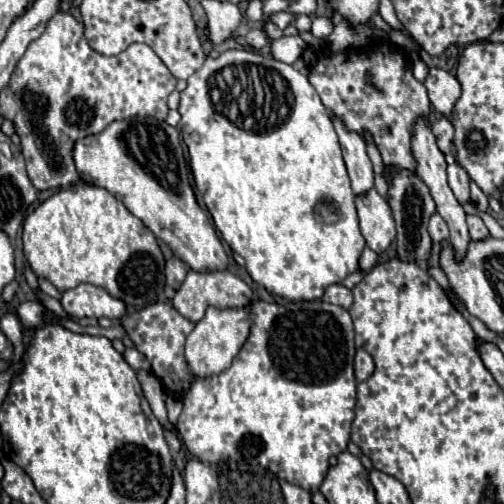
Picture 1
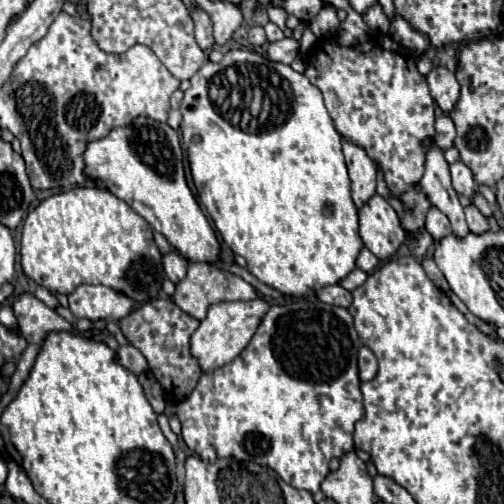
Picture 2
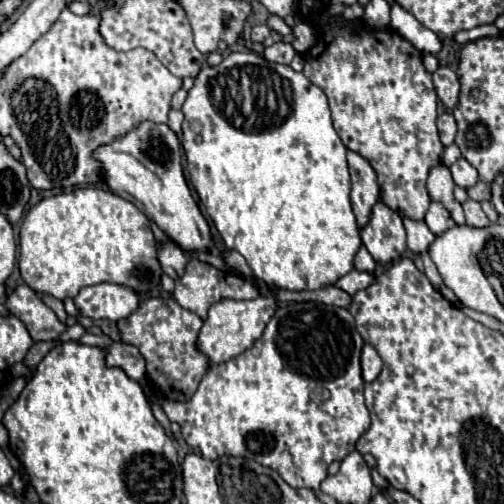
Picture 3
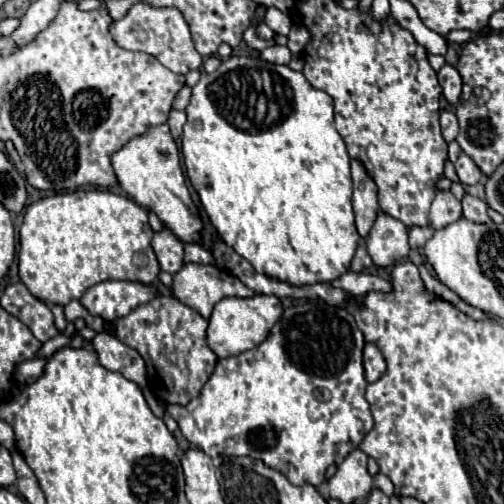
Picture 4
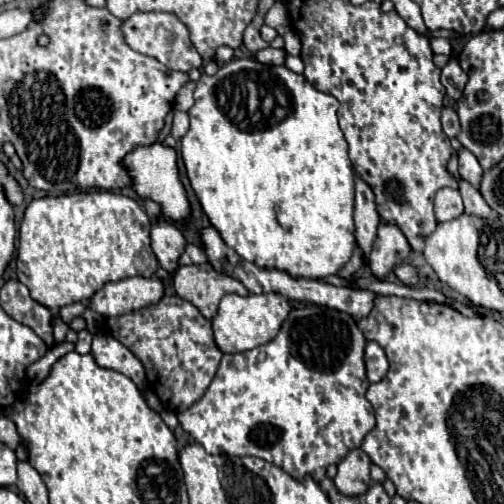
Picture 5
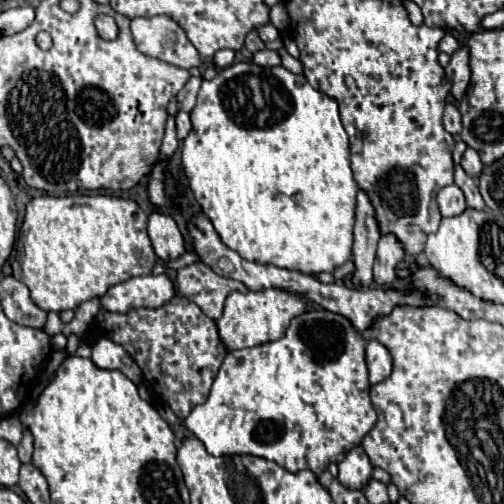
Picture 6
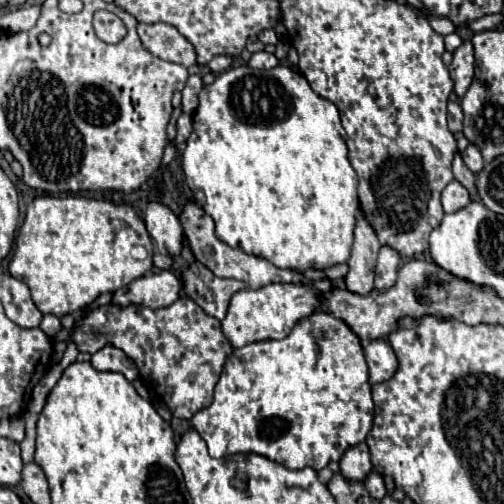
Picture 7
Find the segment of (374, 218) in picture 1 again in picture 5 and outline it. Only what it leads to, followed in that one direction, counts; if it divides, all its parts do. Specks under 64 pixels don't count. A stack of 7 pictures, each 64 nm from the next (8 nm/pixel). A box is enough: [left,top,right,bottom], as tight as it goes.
[370,222,412,278]

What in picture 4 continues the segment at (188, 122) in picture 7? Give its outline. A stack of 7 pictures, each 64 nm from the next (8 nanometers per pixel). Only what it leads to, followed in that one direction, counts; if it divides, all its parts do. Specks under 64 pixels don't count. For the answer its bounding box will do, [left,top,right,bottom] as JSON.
[168,110,186,142]

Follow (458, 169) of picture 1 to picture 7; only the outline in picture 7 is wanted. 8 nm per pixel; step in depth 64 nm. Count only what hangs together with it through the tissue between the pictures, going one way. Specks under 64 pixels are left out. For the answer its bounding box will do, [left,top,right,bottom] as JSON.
[462,146,484,174]

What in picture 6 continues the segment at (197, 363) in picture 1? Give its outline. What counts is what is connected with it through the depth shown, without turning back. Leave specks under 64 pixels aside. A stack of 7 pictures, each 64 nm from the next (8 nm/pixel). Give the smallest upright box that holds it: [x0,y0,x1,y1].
[218,290,304,350]

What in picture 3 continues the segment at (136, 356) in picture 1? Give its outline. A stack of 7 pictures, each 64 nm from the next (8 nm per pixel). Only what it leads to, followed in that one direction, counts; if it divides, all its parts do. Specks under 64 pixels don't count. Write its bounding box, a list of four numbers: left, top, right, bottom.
[106,342,146,380]

